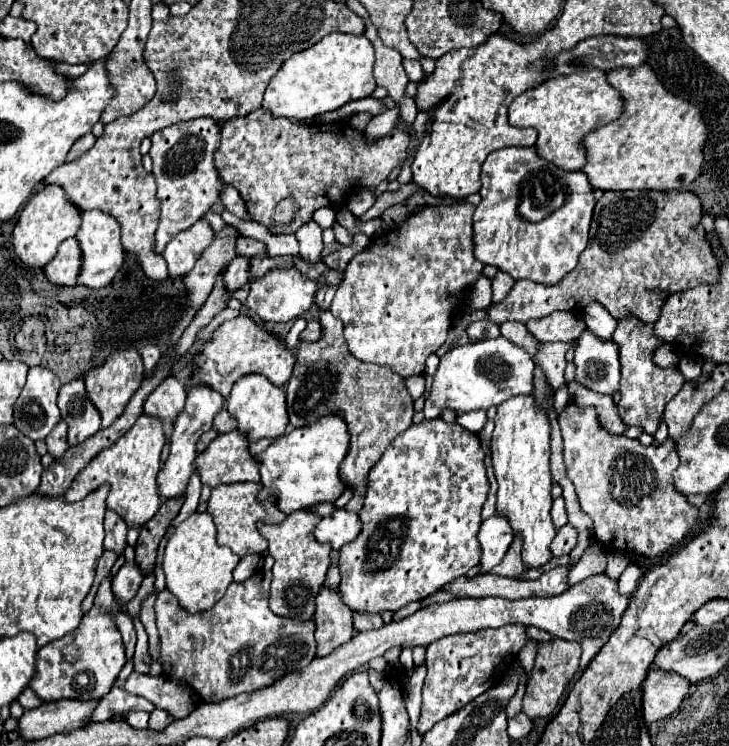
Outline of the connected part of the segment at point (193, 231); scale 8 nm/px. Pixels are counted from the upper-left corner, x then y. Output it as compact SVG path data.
M199 219L189 229L177 233L165 247L163 257L169 265L169 277L187 275L201 253L213 243L215 233L205 219Z

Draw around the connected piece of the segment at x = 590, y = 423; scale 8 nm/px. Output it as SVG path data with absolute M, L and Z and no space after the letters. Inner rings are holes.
M567 403L567 407L557 415L563 435L563 459L567 467L567 477L573 481L579 497L581 509L595 523L595 539L605 543L603 547L609 551L641 551L645 557L659 557L673 543L683 539L683 535L697 523L699 511L689 505L685 497L681 497L673 487L673 471L679 465L679 457L675 451L673 439L667 439L661 445L645 447L639 439L629 439L625 435L613 435L599 425L595 407L579 407L577 403Z

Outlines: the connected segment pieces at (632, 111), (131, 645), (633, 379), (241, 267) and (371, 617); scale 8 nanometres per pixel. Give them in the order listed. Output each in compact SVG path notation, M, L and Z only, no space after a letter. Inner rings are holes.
M645 63L639 67L617 67L607 73L609 83L621 91L625 99L625 113L621 119L603 125L591 131L585 137L587 147L587 165L583 171L589 177L591 187L595 189L613 189L613 191L627 191L627 189L657 189L657 191L673 191L673 189L687 189L691 181L695 181L701 173L705 163L703 147L707 141L707 123L701 117L697 105L679 95L665 91L663 83L657 79L655 71Z
M119 613L119 615L115 617L115 623L117 623L117 627L119 627L121 635L123 635L125 655L127 655L127 659L131 661L131 659L133 659L133 653L135 653L135 641L137 641L137 637L135 637L135 627L133 627L133 623L131 623L131 619L129 619L127 613Z
M623 317L617 323L613 341L619 345L619 359L621 359L621 401L619 401L621 419L625 419L627 425L639 425L647 433L655 435L665 405L679 393L679 389L685 383L685 377L679 373L677 367L661 369L653 365L651 355L661 345L661 341L653 339L649 323L643 323L635 317Z
M237 255L231 261L231 265L225 273L225 287L227 287L229 293L233 293L235 289L249 283L249 263L251 263L251 259L243 257L243 255Z
M355 613L353 623L357 631L367 631L367 629L379 629L383 625L383 619L377 613Z

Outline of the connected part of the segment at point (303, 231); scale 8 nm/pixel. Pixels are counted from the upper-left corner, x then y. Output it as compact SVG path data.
M311 219L305 225L301 225L295 233L299 245L301 245L301 255L305 261L319 261L319 253L323 249L323 239L321 239L321 227Z

